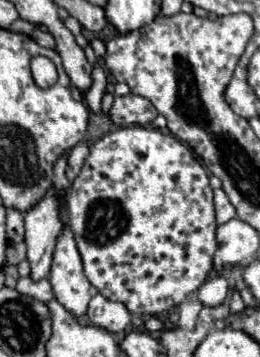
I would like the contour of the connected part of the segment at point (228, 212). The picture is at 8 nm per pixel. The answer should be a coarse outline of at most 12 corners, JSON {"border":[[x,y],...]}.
{"border":[[215,190],[217,222],[225,224],[237,216],[223,190]]}

